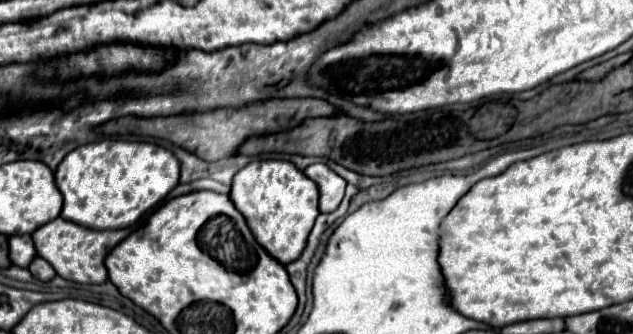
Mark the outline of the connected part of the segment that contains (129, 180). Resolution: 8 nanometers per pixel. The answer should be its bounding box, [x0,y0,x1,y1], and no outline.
[55,140,179,230]

